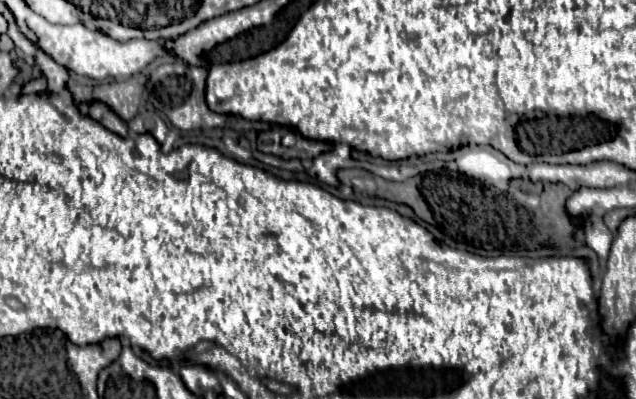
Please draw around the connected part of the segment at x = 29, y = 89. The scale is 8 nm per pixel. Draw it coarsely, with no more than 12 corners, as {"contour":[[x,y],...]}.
{"contour":[[41,76],[23,86],[25,94],[45,94],[47,80]]}

